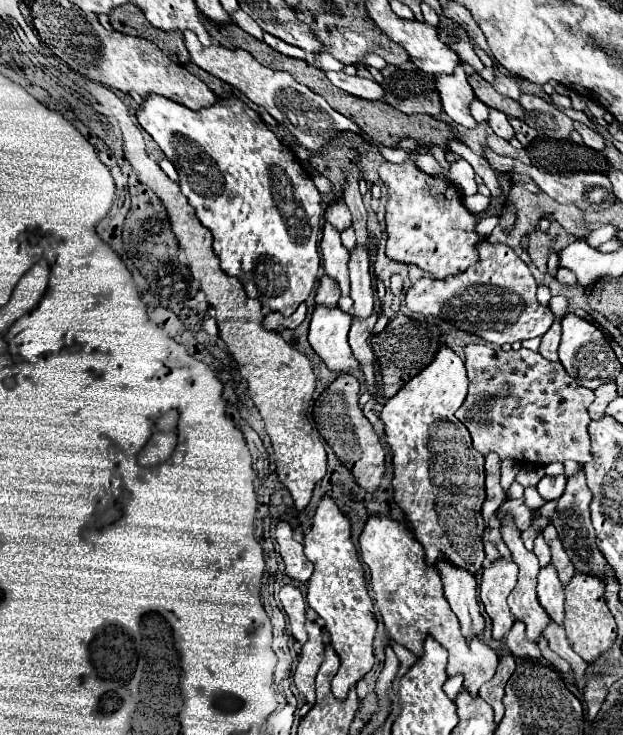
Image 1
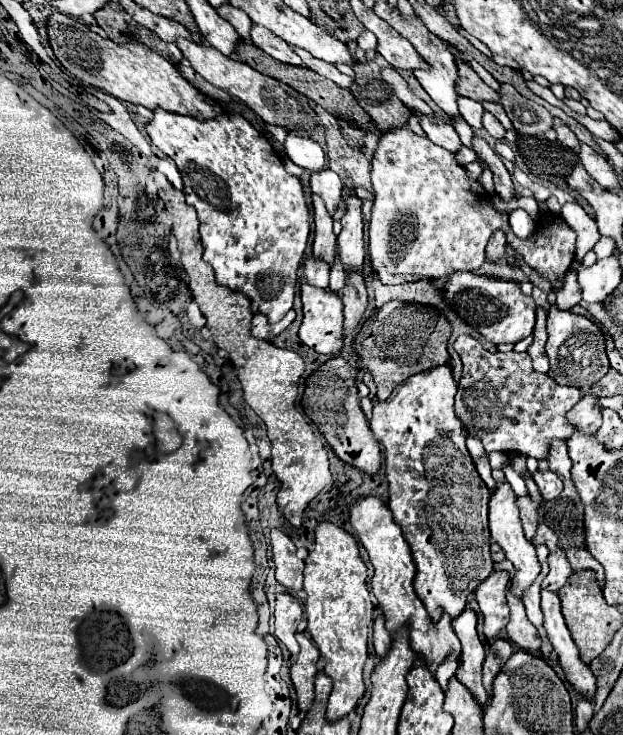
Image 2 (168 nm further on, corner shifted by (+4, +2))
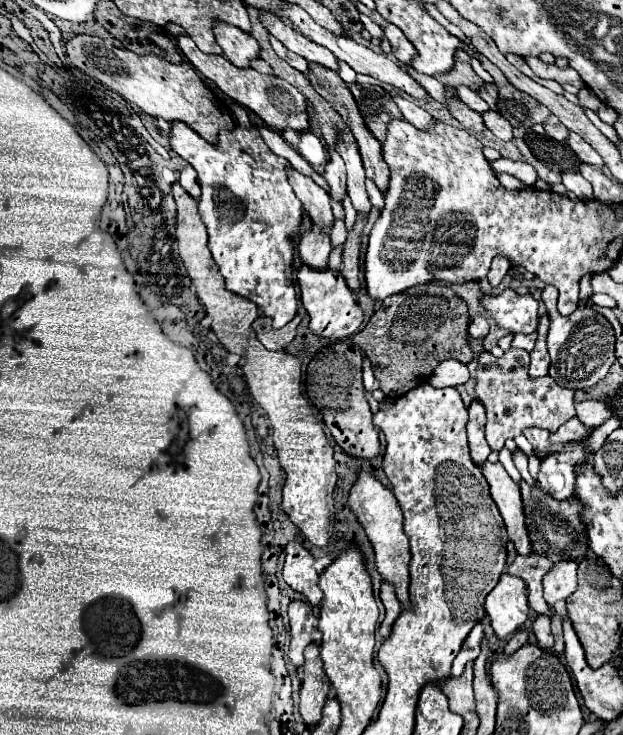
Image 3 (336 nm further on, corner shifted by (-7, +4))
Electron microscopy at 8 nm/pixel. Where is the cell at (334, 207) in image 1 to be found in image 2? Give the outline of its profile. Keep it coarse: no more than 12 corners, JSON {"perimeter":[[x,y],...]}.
{"perimeter":[[331,169],[311,175],[311,191],[331,217],[343,201],[339,175]]}

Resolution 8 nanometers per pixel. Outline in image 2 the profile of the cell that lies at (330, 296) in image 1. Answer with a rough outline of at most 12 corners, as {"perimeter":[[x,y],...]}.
{"perimeter":[[307,257],[303,263],[309,285],[329,289],[329,265]]}

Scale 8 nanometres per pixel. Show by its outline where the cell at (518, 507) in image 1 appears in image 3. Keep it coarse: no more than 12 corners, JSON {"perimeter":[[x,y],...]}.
{"perimeter":[[520,481],[532,551],[552,563],[588,551],[584,505]]}

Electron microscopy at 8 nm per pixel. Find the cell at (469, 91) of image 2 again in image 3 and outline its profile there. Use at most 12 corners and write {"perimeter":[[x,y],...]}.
{"perimeter":[[456,49],[454,67],[434,77],[450,87],[478,91],[484,81],[472,71],[470,55]]}

